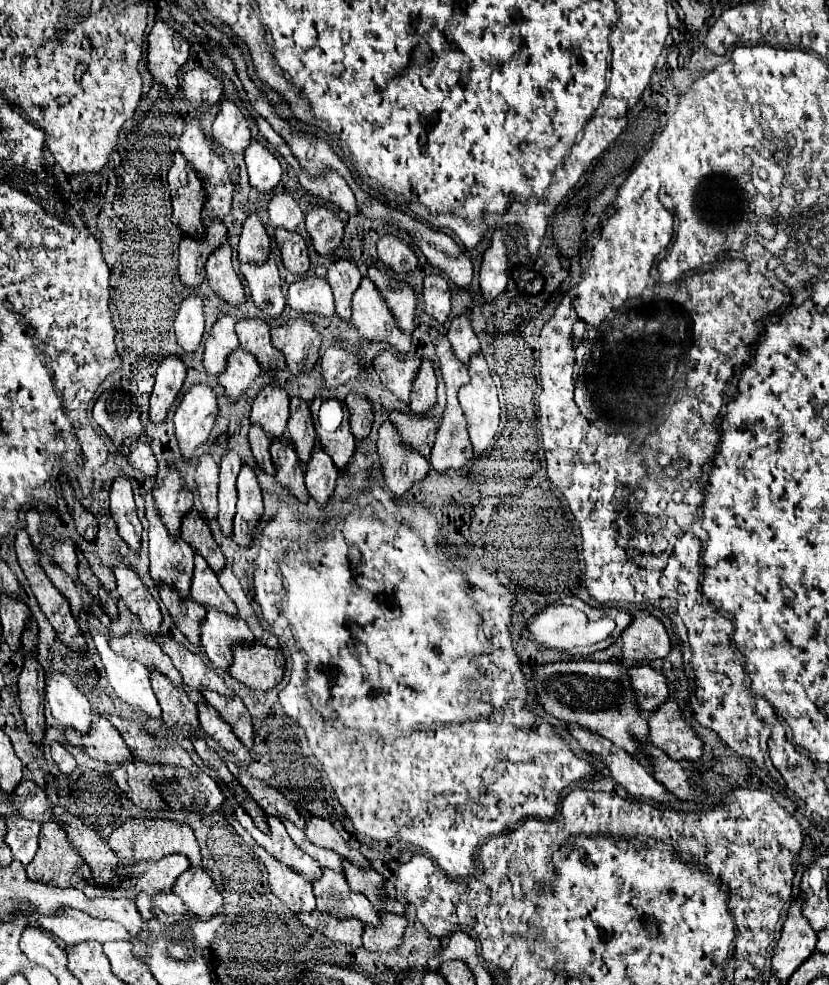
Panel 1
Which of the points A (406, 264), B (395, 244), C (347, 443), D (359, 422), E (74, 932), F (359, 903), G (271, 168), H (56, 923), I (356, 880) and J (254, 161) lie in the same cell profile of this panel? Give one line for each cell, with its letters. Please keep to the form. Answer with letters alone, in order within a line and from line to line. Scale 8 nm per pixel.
A B
C
D
E H
F
G J
I

